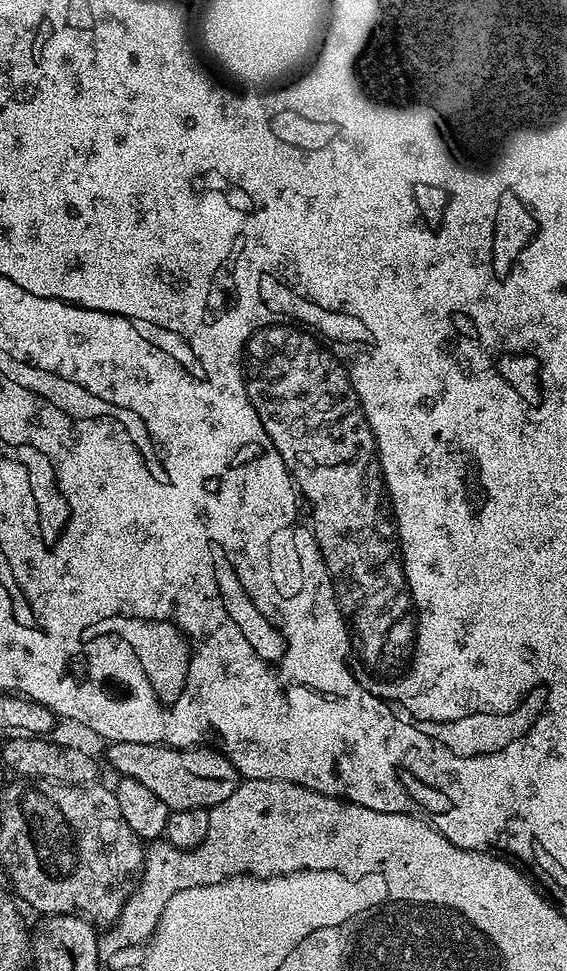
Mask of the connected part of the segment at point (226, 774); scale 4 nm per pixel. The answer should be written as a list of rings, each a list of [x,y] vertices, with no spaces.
[[[111,742],[108,748],[108,764],[125,780],[137,780],[151,790],[157,798],[166,802],[169,812],[211,809],[230,794],[241,782],[241,775],[235,766],[211,746],[198,748],[172,748],[168,744],[151,744],[150,742]]]

